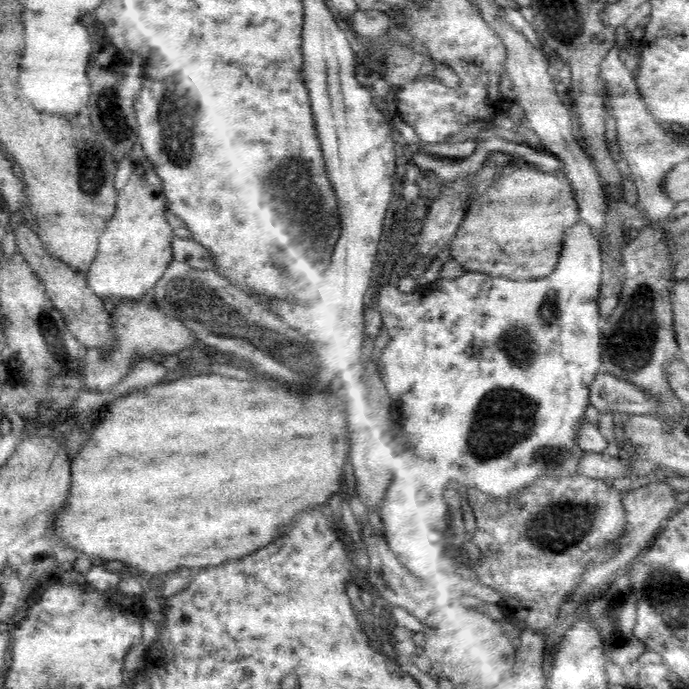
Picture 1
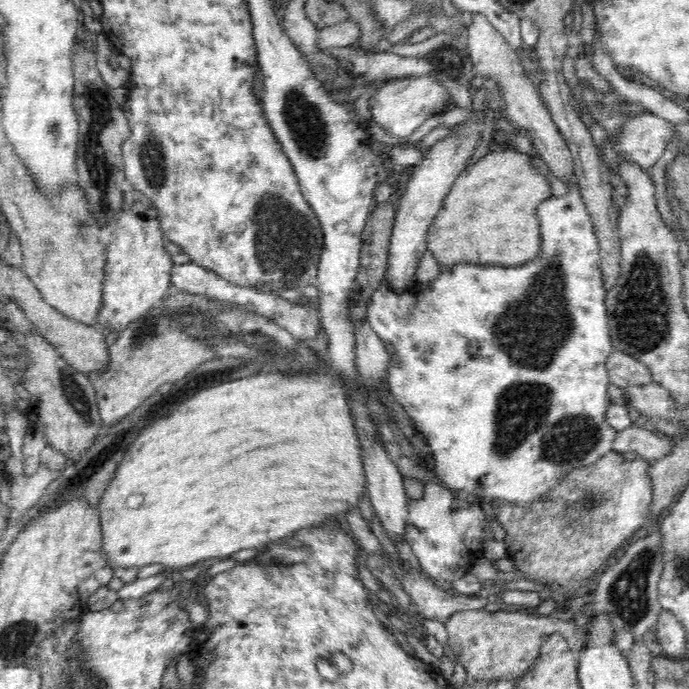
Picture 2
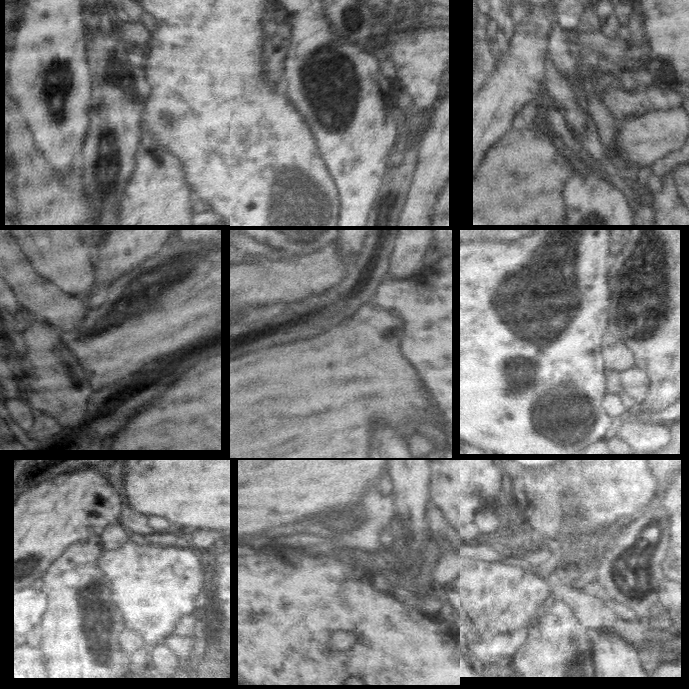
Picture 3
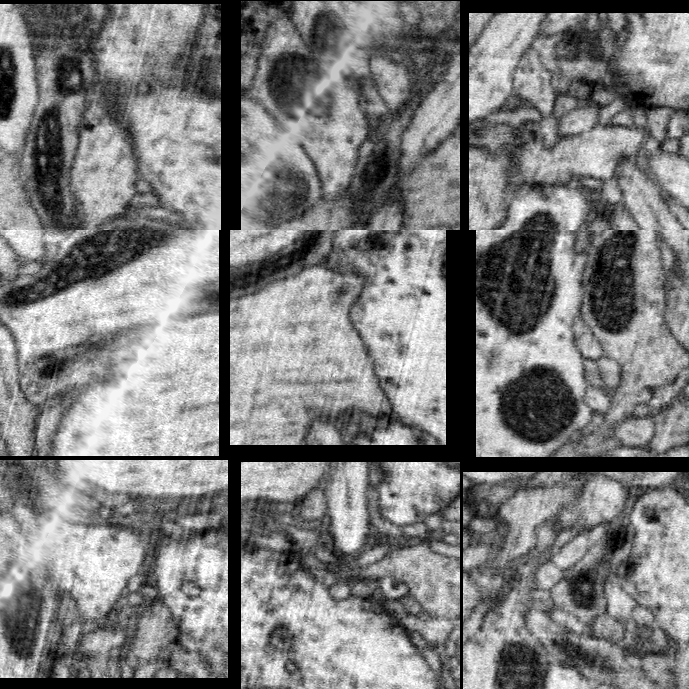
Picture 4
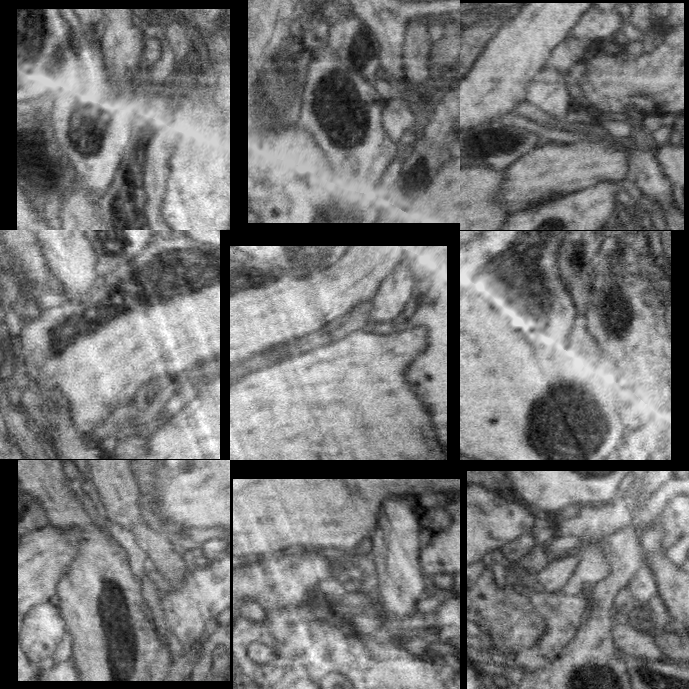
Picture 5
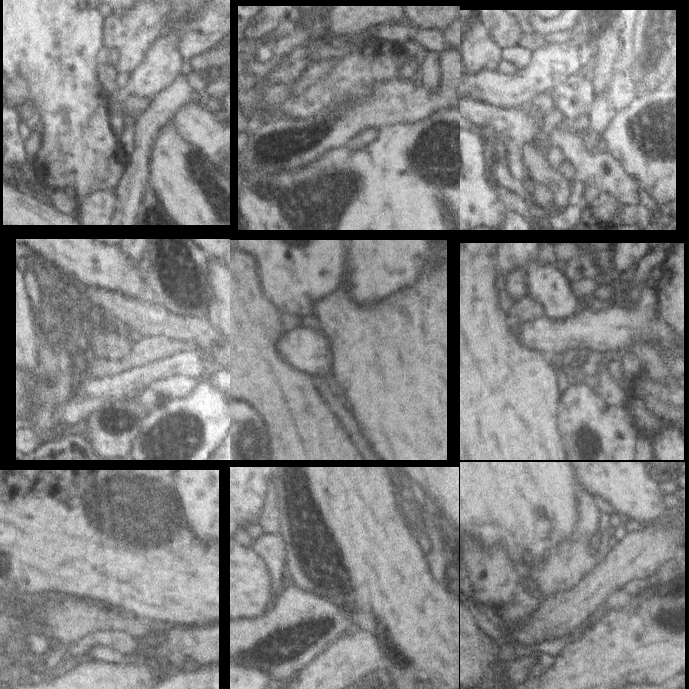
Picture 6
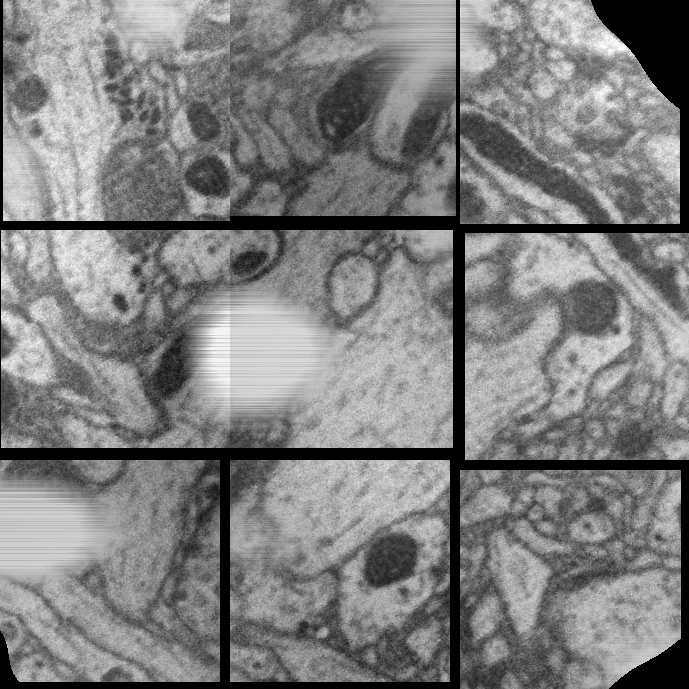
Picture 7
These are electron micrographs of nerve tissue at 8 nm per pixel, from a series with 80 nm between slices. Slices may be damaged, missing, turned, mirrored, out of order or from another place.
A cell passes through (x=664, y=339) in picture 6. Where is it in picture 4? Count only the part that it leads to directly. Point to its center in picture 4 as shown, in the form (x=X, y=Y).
(x=346, y=496)

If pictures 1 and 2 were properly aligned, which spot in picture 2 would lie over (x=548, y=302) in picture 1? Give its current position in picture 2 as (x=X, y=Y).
(x=547, y=291)

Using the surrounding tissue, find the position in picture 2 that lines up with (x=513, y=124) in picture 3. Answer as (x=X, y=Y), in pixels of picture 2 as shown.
(x=476, y=153)

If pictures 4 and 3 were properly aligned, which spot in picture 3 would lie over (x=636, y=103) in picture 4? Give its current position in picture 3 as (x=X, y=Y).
(x=664, y=88)

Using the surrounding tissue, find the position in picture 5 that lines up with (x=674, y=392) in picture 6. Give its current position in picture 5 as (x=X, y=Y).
(x=320, y=662)

